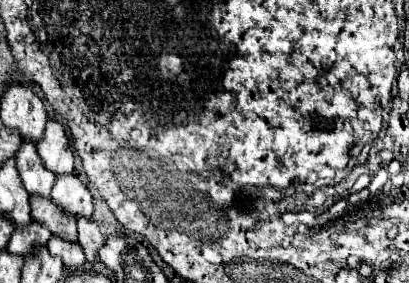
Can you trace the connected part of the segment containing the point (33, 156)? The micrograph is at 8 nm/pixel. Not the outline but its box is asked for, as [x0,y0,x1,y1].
[16,142,54,196]

